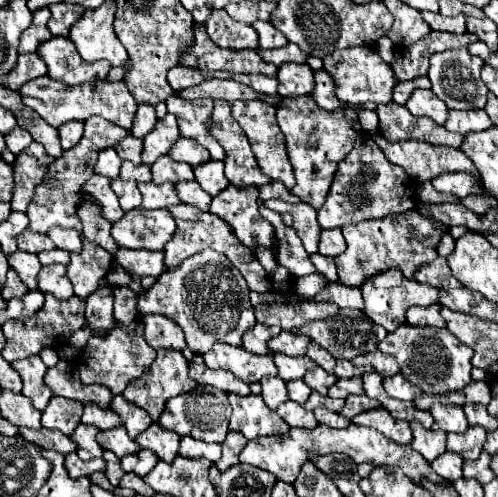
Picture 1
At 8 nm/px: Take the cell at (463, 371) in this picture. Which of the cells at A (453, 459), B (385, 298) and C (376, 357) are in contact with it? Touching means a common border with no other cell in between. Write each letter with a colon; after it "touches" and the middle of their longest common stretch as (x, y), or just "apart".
A: apart
B: touches (397, 327)
C: touches (392, 355)

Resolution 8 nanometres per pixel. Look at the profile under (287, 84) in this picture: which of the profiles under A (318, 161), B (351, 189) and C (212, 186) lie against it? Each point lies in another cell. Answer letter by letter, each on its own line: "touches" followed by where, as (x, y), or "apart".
A: touches (297, 95)
B: apart
C: apart

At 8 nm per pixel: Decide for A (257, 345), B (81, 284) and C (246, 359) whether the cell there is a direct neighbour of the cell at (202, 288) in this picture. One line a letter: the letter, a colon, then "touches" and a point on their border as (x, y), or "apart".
A: touches (244, 333)
B: apart
C: touches (224, 343)

